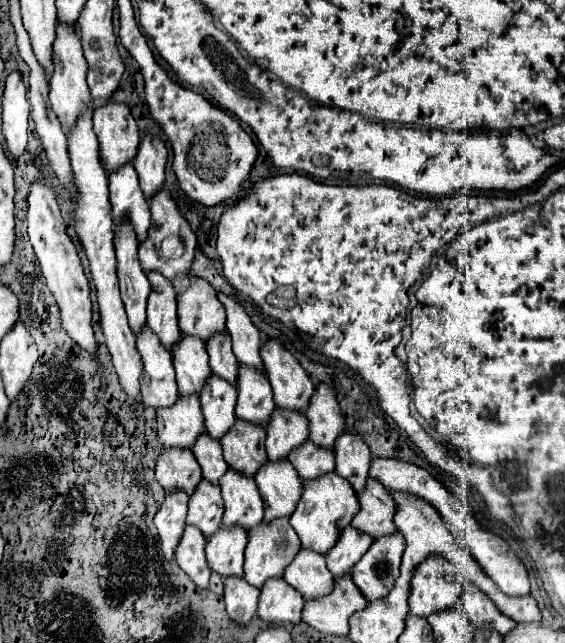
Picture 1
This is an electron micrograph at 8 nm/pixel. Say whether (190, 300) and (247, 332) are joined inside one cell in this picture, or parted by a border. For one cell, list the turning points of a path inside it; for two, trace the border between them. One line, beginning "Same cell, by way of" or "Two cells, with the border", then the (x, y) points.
Two cells, with the border (217, 293), (218, 298), (220, 299), (220, 302), (222, 302), (222, 304), (224, 305), (226, 311), (226, 324), (228, 327), (229, 335)

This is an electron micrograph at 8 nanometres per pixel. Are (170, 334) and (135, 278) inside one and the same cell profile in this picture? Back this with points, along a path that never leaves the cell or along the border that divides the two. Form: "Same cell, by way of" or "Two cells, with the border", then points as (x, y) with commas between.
Two cells, with the border (147, 327), (147, 303), (148, 298), (150, 297), (150, 292), (152, 291), (152, 285), (150, 284), (150, 279), (148, 278), (148, 275)

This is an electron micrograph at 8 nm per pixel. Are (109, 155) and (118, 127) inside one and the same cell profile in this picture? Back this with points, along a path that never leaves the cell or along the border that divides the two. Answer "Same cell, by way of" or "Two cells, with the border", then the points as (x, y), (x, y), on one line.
Same cell, by way of (115, 141)

